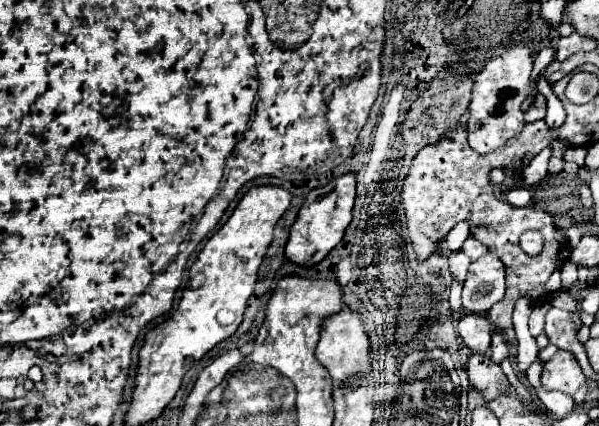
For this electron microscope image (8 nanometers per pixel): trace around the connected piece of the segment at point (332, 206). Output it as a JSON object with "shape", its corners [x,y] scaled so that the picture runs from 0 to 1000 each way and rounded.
{"shape":[[[578,406],[564,420],[554,420],[543,437],[521,444],[514,462],[508,467],[508,481],[497,495],[494,523],[484,538],[474,603],[484,617],[494,617],[501,627],[521,627],[534,617],[571,566],[574,542],[588,514],[591,462],[594,462],[594,411],[591,406]]]}

